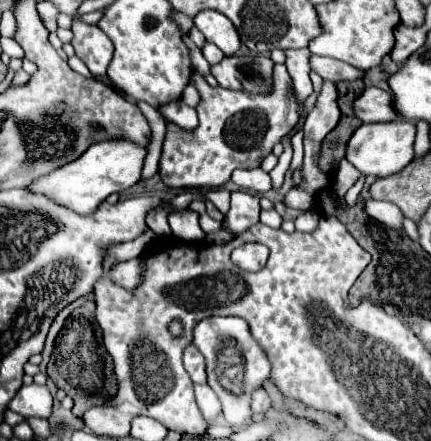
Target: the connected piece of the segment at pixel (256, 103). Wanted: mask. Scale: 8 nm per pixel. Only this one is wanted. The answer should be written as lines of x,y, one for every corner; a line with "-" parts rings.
275,64
275,78
273,78
273,94
267,96
249,96
245,92
233,92
225,90
221,86
211,88
205,78
195,72
190,78
190,83
196,87
201,96
199,106
196,108
199,126
191,132
179,128
173,122
167,122
167,134
163,142
163,154
159,160
159,176
169,188
219,188
231,180
231,172
237,168
257,168
265,156
271,154
271,148
275,142
281,142
281,138
291,132
291,128
299,120
299,106
297,98
293,94
293,82
289,78
285,64

